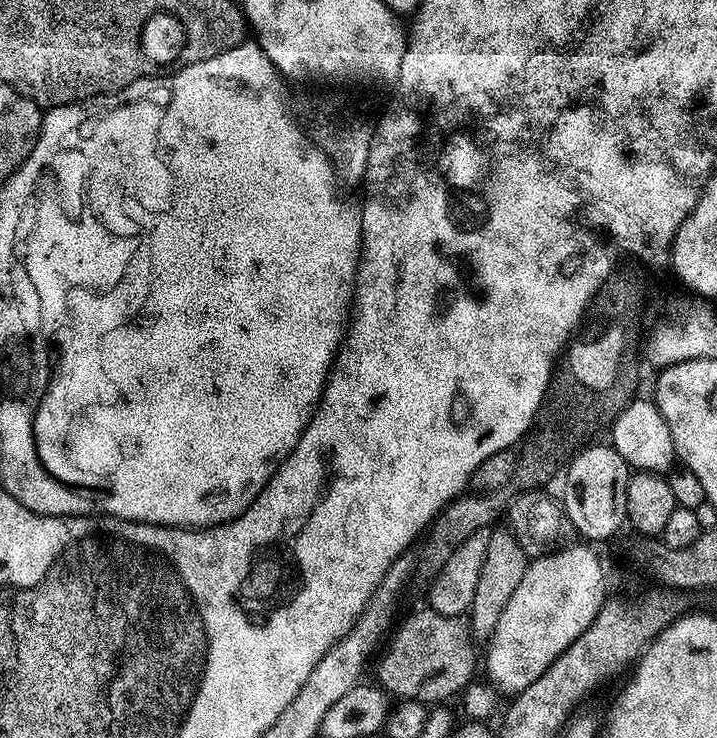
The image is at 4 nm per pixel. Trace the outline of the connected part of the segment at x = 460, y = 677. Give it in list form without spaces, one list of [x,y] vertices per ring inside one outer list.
[[[424,606],[421,612],[408,616],[400,624],[396,633],[391,633],[392,641],[384,653],[379,653],[380,661],[376,664],[375,683],[388,693],[389,697],[400,700],[417,699],[427,706],[436,706],[448,702],[451,696],[459,697],[469,684],[473,683],[476,672],[476,648],[472,631],[468,628],[467,619],[458,616],[443,616],[434,609]]]

